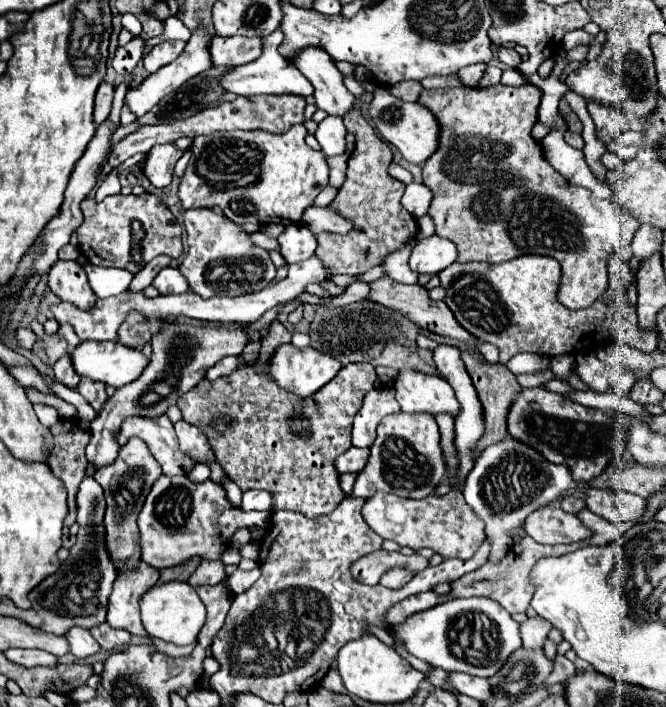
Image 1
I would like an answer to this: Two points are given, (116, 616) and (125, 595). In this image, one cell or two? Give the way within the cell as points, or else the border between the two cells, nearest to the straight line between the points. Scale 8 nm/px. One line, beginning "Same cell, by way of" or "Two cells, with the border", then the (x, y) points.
Same cell, by way of (122, 607)

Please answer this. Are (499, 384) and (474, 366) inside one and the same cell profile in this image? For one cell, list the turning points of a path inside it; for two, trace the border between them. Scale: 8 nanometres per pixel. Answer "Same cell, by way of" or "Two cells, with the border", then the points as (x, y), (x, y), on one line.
Same cell, by way of (495, 381)

